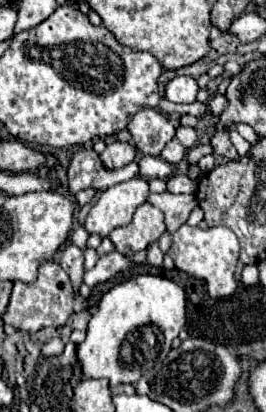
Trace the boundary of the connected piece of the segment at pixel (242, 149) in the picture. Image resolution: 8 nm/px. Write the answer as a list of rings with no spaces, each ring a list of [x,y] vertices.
[[[230,128],[230,130],[228,130],[228,136],[230,136],[230,140],[232,140],[232,144],[236,146],[236,150],[238,150],[240,156],[246,156],[246,154],[250,152],[250,144],[236,132],[236,128]]]

